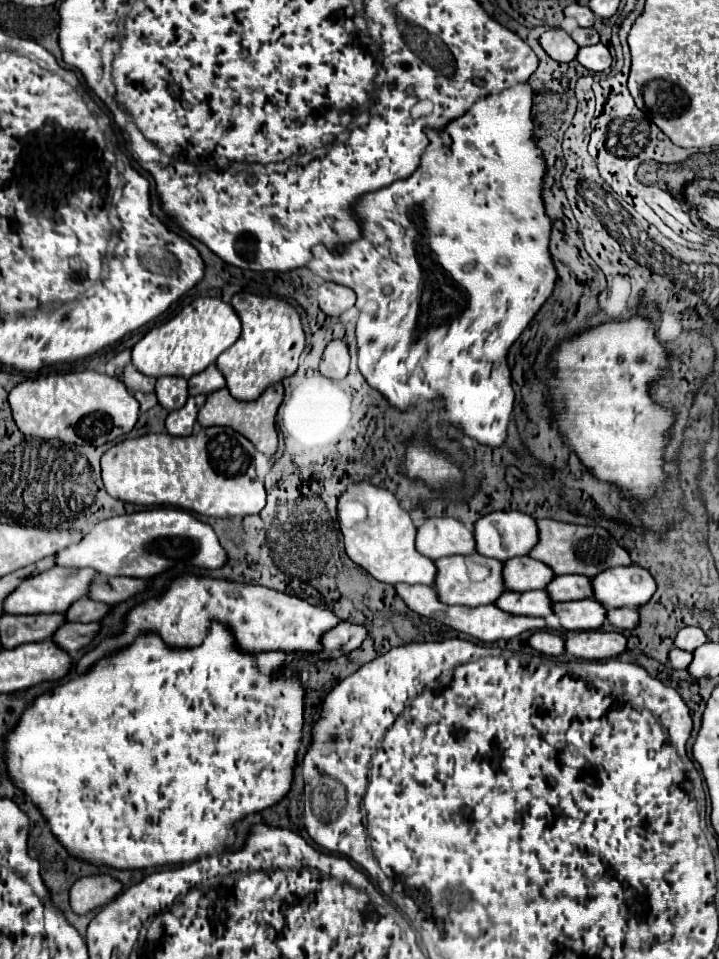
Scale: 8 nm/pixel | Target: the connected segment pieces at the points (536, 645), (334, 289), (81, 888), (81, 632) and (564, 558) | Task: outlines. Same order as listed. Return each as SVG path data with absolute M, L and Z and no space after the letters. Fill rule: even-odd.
M544 630L534 632L528 638L528 644L534 650L538 650L542 654L548 654L548 656L558 656L558 654L564 652L564 640L558 634L554 634L554 632L544 632Z
M322 282L318 286L318 304L326 316L340 316L344 310L352 308L356 302L356 294L342 284Z
M110 876L80 878L70 890L70 908L76 914L86 914L106 906L116 894L120 894L120 890L122 884Z
M68 622L60 630L54 632L52 642L58 648L62 648L64 652L72 654L72 652L78 652L78 650L86 648L92 642L92 638L98 630L100 630L98 624L80 624L80 622L72 624L72 622Z
M540 518L540 520L536 520L536 524L538 524L538 542L530 550L530 556L534 560L540 560L546 566L550 566L556 576L582 574L582 576L592 578L592 574L600 574L600 570L632 564L632 560L628 558L628 552L604 528L576 526L576 524L556 522L556 520L548 520L548 518Z

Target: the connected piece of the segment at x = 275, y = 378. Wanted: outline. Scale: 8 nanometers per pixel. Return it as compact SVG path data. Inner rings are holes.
M240 292L232 298L232 308L242 322L242 334L218 360L216 366L226 378L226 386L236 400L256 400L270 384L282 382L298 368L304 350L304 330L300 314L288 302L268 296Z

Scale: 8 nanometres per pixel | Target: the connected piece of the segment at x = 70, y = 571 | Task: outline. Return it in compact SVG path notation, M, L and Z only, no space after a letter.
M54 566L44 570L32 578L24 578L16 590L12 590L4 600L4 614L50 614L60 612L64 614L68 606L80 598L84 598L84 590L88 590L88 582L96 576L94 570L88 568L60 568Z

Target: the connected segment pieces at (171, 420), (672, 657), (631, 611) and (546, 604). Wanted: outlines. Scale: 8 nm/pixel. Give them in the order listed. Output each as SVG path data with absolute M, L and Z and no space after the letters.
M190 396L188 402L180 408L180 410L172 410L166 418L166 430L172 436L188 436L192 434L194 422L196 422L196 414L200 404L206 400L206 396Z
M672 648L670 654L668 654L668 660L670 660L670 666L672 666L672 668L686 668L688 662L692 660L692 656L690 656L688 652L684 652L684 650Z
M610 608L606 612L606 620L616 628L634 628L638 620L636 608Z
M506 590L496 598L496 608L514 614L514 616L548 616L552 614L552 602L544 590L528 590L528 592L514 592Z

